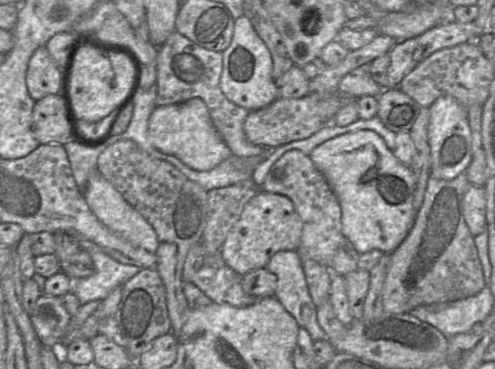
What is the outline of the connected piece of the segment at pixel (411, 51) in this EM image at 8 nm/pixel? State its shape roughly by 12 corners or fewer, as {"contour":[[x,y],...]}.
{"contour":[[448,20],[389,52],[388,85],[434,52],[474,42],[473,22]]}

